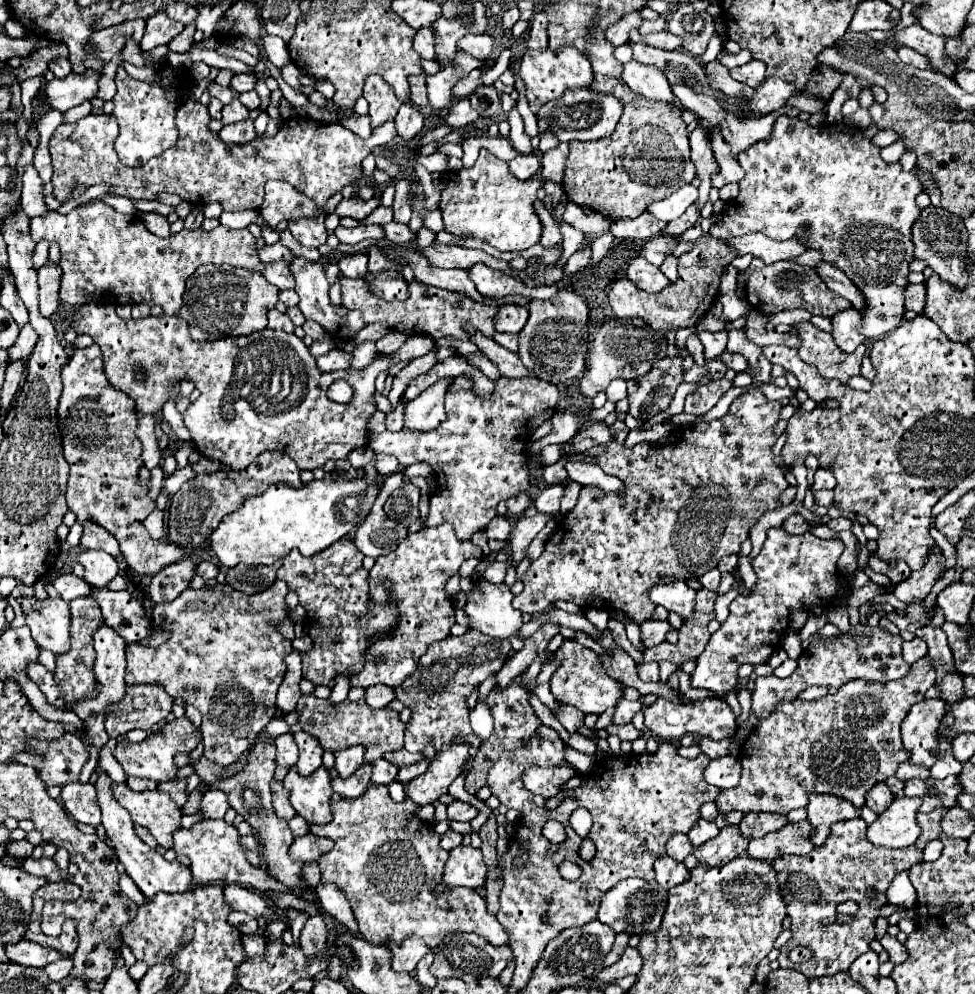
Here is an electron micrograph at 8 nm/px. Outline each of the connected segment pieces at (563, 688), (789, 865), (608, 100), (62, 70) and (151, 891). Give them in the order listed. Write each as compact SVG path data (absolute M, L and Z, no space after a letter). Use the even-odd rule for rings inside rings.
M564 640L562 648L552 656L562 662L550 680L550 688L556 700L578 708L584 714L602 714L608 708L614 708L622 698L622 684L608 678L598 662L598 654L590 648L578 644L576 640Z
M936 808L932 812L917 814L917 821L921 827L921 835L919 836L916 844L903 848L903 849L888 849L882 846L874 846L868 842L866 838L866 822L862 818L854 818L854 820L846 820L846 822L836 822L832 826L832 832L828 836L828 840L820 846L820 848L814 848L810 854L806 856L782 856L782 858L776 858L772 862L774 870L778 872L778 884L782 886L782 898L786 902L786 912L792 920L792 938L780 948L780 956L778 956L778 962L780 962L780 968L792 968L792 970L798 970L802 972L806 978L814 978L814 976L832 976L832 974L838 974L838 972L846 972L850 968L850 964L862 956L864 952L870 950L870 942L874 940L874 924L876 924L876 918L878 918L878 910L880 910L880 904L878 900L886 900L886 890L888 886L892 884L894 876L904 872L904 870L910 870L914 864L922 862L922 852L924 852L924 846L931 840L934 840L942 834L942 828L940 828L940 820L942 816L946 814L948 810L946 808ZM868 888L876 888L878 894L876 898L868 898ZM844 900L856 900L858 902L858 912L856 916L852 916L852 920L848 924L840 924L838 918L836 918L836 906ZM796 946L808 946L814 956L806 962L806 964L792 964L788 960L788 952Z
M574 88L566 90L562 98L544 104L538 112L538 128L552 130L560 142L572 140L598 140L610 136L622 116L622 102L612 94L596 94L590 88Z
M54 58L54 62L50 62L48 68L54 72L56 78L64 78L64 76L68 76L72 72L68 58Z
M96 768L96 772L100 774L100 778L96 782L96 790L98 790L98 804L100 804L100 810L102 810L102 826L106 828L108 838L114 842L116 856L126 866L126 874L136 882L136 886L140 888L140 892L148 900L152 900L158 892L186 892L190 888L190 880L192 880L190 870L186 866L178 864L178 862L164 860L164 856L160 856L154 848L146 846L136 836L130 814L122 806L118 806L118 802L112 796L112 790L110 790L112 780L108 778L108 774L102 768Z

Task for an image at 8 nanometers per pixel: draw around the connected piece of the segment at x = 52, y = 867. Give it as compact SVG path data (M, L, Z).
M32 856L22 858L20 868L28 874L34 874L34 876L46 876L50 882L60 882L62 880L60 870L56 868L56 862L52 858L38 858L38 860L34 860Z

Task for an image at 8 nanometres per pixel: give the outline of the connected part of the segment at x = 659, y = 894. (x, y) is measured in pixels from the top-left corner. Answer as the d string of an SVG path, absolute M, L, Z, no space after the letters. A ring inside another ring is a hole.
M626 878L604 894L600 912L598 912L598 920L602 924L608 924L614 932L628 932L630 936L632 934L642 936L646 932L654 932L662 924L662 914L666 910L666 900L668 900L666 896L668 892L662 890L662 886L658 886L658 882L654 880L646 882L640 878Z

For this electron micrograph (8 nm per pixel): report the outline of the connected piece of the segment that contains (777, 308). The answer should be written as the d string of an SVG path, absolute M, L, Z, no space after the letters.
M754 258L746 271L748 276L746 300L750 302L750 306L754 310L758 310L762 314L776 314L782 310L804 308L810 314L820 314L820 316L832 318L836 312L842 312L852 306L848 300L844 300L842 296L828 290L828 286L820 280L816 270L810 266L798 266L788 260L764 264L762 260Z

